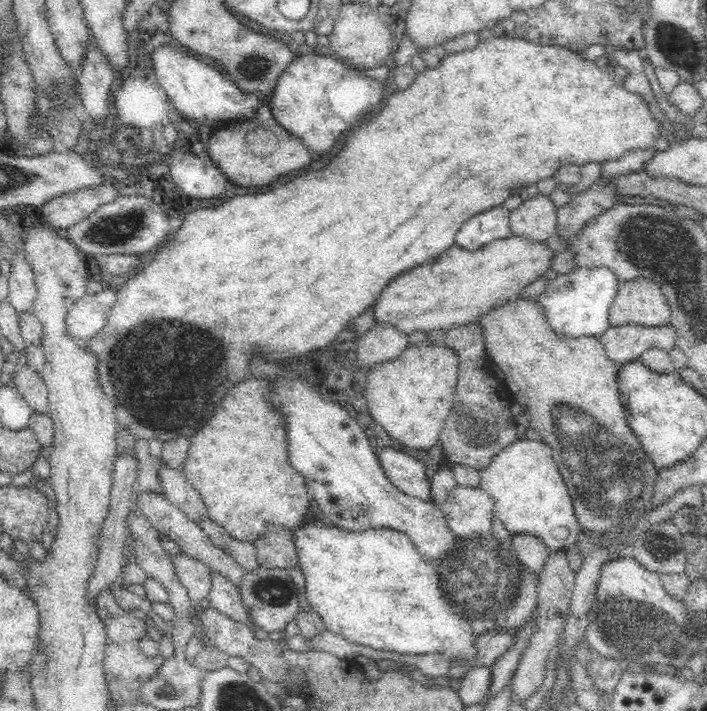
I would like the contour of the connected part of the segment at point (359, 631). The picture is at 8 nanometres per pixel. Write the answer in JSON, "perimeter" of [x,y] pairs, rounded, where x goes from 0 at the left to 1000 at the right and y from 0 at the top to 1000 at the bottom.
{"perimeter":[[[447,726],[438,731],[438,737],[427,731],[409,751],[420,797],[430,809],[429,837],[440,855],[453,865],[461,885],[492,903],[532,914],[595,921],[629,911],[636,927],[645,920],[670,920],[668,900],[673,895],[668,893],[663,873],[639,861],[631,851],[635,845],[620,830],[615,796],[608,796],[612,793],[611,786],[597,782],[573,748],[546,740],[487,743]]]}

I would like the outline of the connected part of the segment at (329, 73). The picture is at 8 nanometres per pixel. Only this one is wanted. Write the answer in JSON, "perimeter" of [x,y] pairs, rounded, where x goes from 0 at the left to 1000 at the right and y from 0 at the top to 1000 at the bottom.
{"perimeter":[[[421,76],[420,82],[410,89],[410,96],[406,96],[393,111],[390,124],[388,125],[386,134],[383,135],[383,152],[386,153],[388,166],[410,187],[416,191],[420,191],[427,197],[427,203],[430,205],[436,205],[437,211],[441,214],[450,214],[450,217],[461,217],[461,214],[467,214],[470,208],[472,208],[472,203],[478,200],[478,194],[489,186],[489,183],[495,183],[495,180],[502,181],[505,177],[516,172],[515,166],[518,166],[518,160],[529,160],[529,152],[535,152],[537,149],[537,143],[540,143],[540,138],[543,138],[543,127],[546,127],[546,132],[549,132],[547,125],[543,124],[543,120],[537,117],[537,114],[529,110],[521,110],[515,104],[515,100],[502,96],[501,93],[492,93],[487,90],[487,87],[478,82],[467,80],[467,79],[427,79],[427,76]]]}

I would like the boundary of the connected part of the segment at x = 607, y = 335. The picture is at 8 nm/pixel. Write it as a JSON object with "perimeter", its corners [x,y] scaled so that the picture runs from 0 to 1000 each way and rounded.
{"perimeter":[[[888,453],[863,456],[846,474],[861,505],[877,513],[904,504],[917,488],[946,494],[955,485],[956,466],[945,454],[917,460]]]}

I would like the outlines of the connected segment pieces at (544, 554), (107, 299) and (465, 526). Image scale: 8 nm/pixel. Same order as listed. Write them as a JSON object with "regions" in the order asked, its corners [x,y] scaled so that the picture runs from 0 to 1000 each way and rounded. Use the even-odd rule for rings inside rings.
{"regions":[[[[728,752],[726,769],[736,788],[745,796],[745,803],[755,809],[755,814],[762,820],[779,775],[762,757],[752,752]]],[[[151,401],[136,414],[120,409],[117,416],[95,435],[88,470],[93,471],[93,477],[112,482],[123,474],[133,473],[133,467],[144,461],[146,446],[161,425],[161,409]]],[[[644,681],[634,693],[624,719],[631,729],[632,741],[644,754],[670,754],[673,748],[692,745],[699,726],[694,698],[686,689],[678,684],[651,684],[649,681]]]]}

